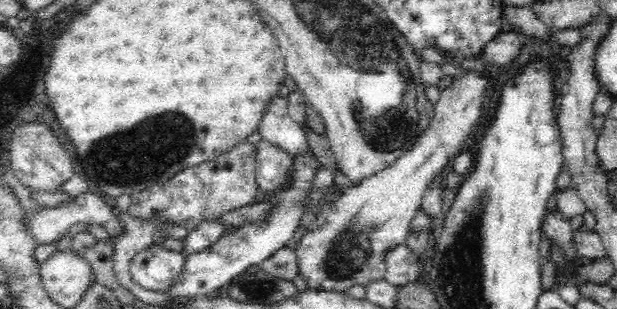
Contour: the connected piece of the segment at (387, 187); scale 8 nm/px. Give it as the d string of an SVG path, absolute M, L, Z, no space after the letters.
M467 72L464 76L454 78L451 86L441 91L434 112L427 128L423 129L420 137L393 164L379 169L379 172L363 179L355 187L351 186L326 210L327 222L314 230L300 232L295 248L299 274L307 280L308 290L335 291L347 293L356 284L365 286L370 282L383 279L387 270L385 256L395 250L397 246L406 244L409 236L409 226L417 216L427 188L445 176L450 169L451 161L461 152L459 151L467 139L471 128L479 120L481 106L488 88L488 75Z

